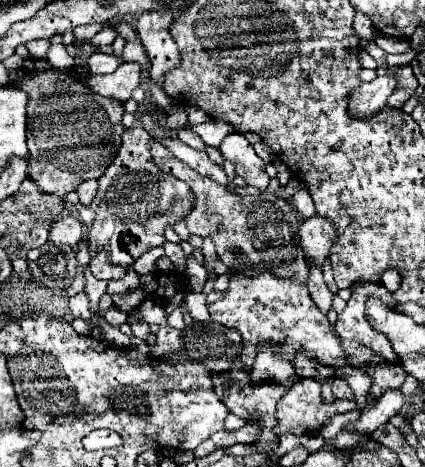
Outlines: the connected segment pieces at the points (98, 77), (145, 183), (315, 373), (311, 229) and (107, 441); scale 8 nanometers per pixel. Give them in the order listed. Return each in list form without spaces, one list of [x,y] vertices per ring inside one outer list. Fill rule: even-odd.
[[[124,62],[112,73],[89,74],[82,78],[82,82],[100,96],[108,96],[124,102],[126,90],[130,90],[130,96],[132,96],[134,88],[138,88],[140,84],[140,66],[132,62]]]
[[[140,126],[124,130],[116,158],[98,180],[96,198],[88,204],[96,214],[88,232],[90,258],[96,256],[96,250],[108,250],[108,260],[116,262],[116,266],[132,266],[144,252],[164,246],[166,226],[174,226],[190,214],[190,186],[172,174],[164,174],[152,162],[152,142]]]
[[[296,350],[292,366],[300,378],[318,378],[320,382],[324,382],[328,376],[334,376],[334,370],[330,366],[316,362],[316,358],[308,358],[304,350]]]
[[[314,216],[304,220],[300,226],[300,246],[304,250],[304,260],[308,266],[324,266],[330,258],[330,252],[338,240],[338,234],[322,216]]]
[[[94,430],[82,440],[82,444],[86,450],[110,450],[110,446],[114,446],[114,440],[108,430]]]

